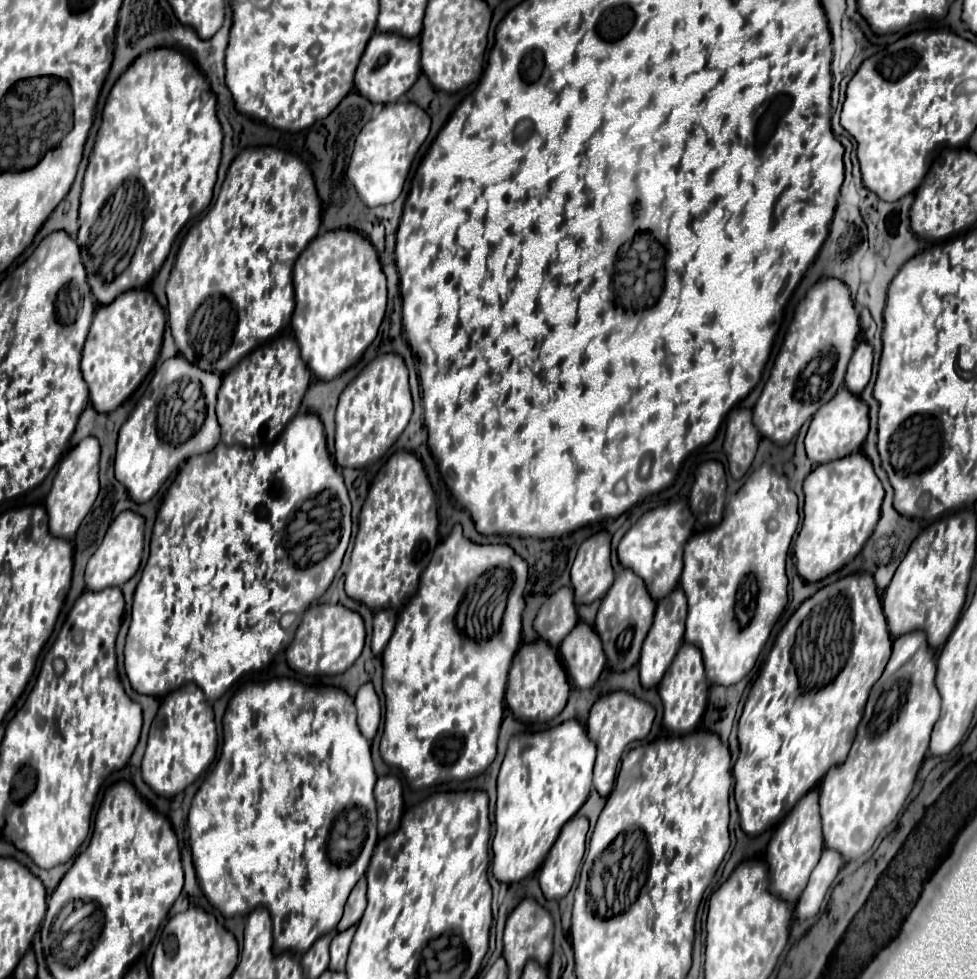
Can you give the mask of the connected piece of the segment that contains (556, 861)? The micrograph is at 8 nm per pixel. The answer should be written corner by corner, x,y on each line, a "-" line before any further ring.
573,816
549,850
539,872
539,884
547,900
559,900
571,890
585,854
587,830
589,820
585,816

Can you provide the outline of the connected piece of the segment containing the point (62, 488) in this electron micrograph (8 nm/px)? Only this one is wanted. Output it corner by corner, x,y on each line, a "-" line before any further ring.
87,436
73,450
69,450
59,462
51,492
47,494
45,502
49,532
53,536
63,536
65,540
73,540
79,524
91,510
97,494
99,494
99,442
97,438

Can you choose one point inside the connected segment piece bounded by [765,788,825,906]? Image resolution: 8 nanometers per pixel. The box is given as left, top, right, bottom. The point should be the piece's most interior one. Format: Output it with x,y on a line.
794,850

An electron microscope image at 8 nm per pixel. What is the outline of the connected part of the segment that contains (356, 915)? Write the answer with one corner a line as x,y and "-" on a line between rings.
365,876
355,884
355,888
351,890
349,898
347,898
347,904
345,904
345,914
339,922
339,930
345,930
353,924
357,924
365,912
365,906
367,906
367,898
365,898
365,888
367,888
367,880

